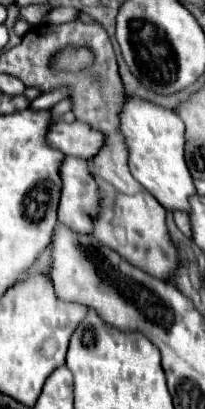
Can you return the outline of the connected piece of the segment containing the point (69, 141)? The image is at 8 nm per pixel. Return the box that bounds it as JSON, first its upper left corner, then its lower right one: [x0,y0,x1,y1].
[46,121,104,159]

